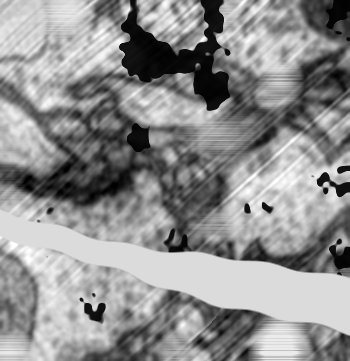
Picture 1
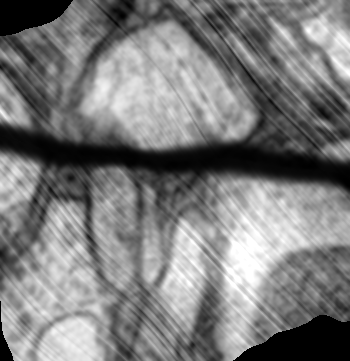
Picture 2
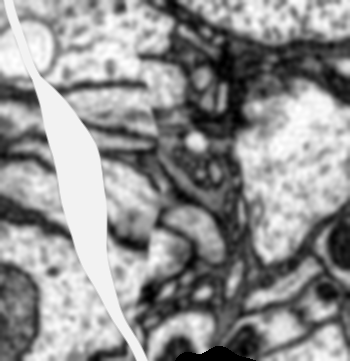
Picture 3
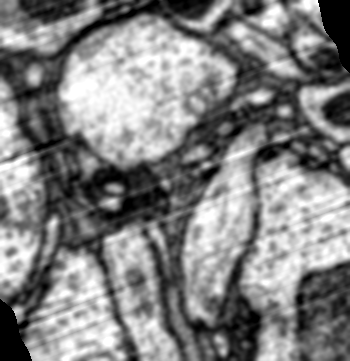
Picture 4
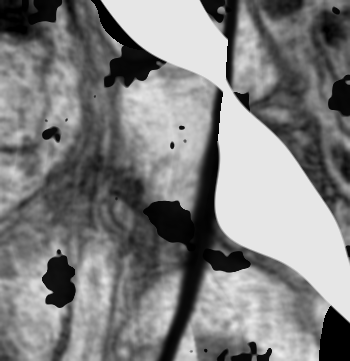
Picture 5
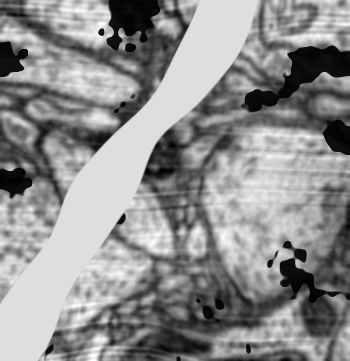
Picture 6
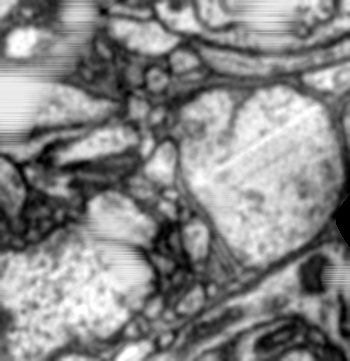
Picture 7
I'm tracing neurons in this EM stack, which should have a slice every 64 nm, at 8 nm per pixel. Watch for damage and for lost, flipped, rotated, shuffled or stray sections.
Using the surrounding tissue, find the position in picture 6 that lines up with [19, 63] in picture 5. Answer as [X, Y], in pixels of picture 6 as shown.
[335, 21]

